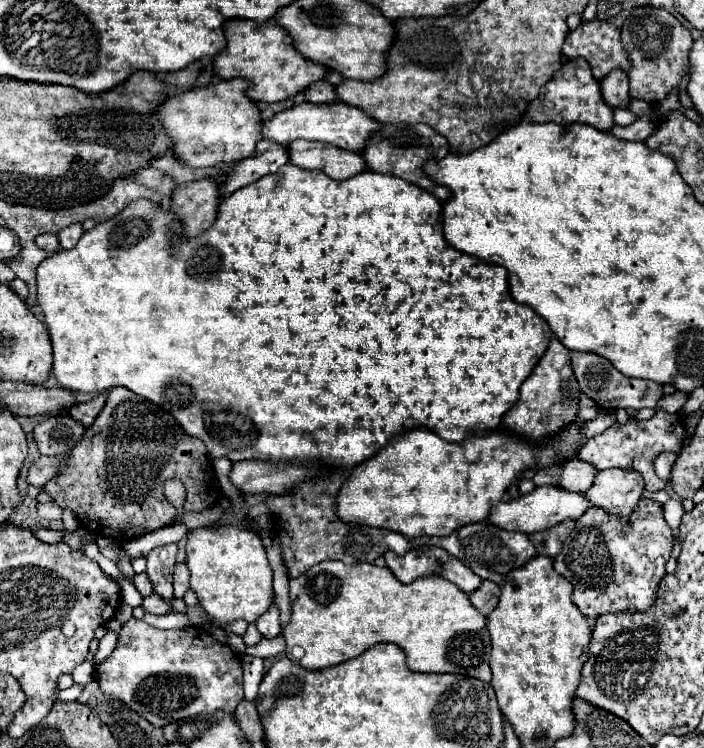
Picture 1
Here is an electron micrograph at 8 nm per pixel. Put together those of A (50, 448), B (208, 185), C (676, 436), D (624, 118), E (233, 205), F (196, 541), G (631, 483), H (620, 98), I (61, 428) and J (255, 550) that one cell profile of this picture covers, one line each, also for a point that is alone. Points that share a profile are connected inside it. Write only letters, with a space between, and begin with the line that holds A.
A I
B
C
D
E
F J
G
H

